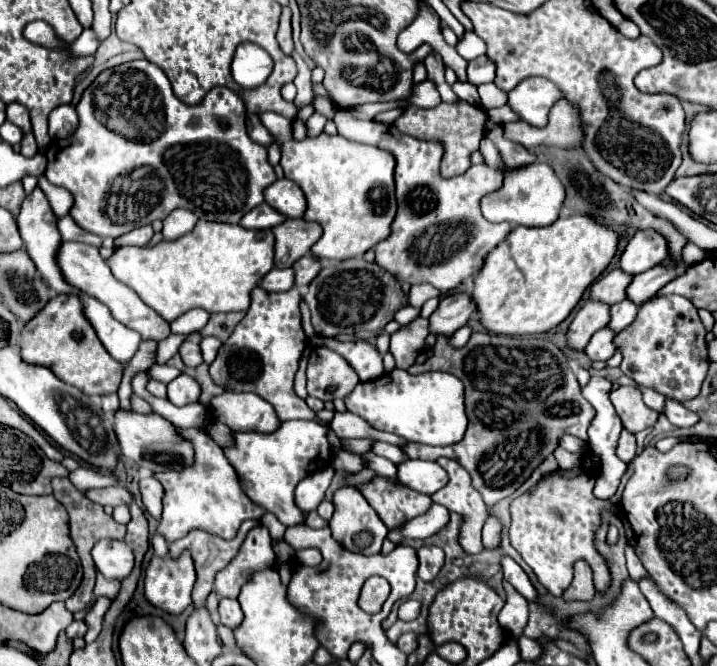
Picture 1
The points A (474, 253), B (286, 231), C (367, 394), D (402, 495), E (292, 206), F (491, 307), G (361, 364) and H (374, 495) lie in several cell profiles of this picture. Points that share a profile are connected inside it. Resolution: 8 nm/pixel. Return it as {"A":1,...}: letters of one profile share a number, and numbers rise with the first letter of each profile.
{"A":1,"B":2,"C":3,"D":4,"E":5,"F":6,"G":7,"H":4}

